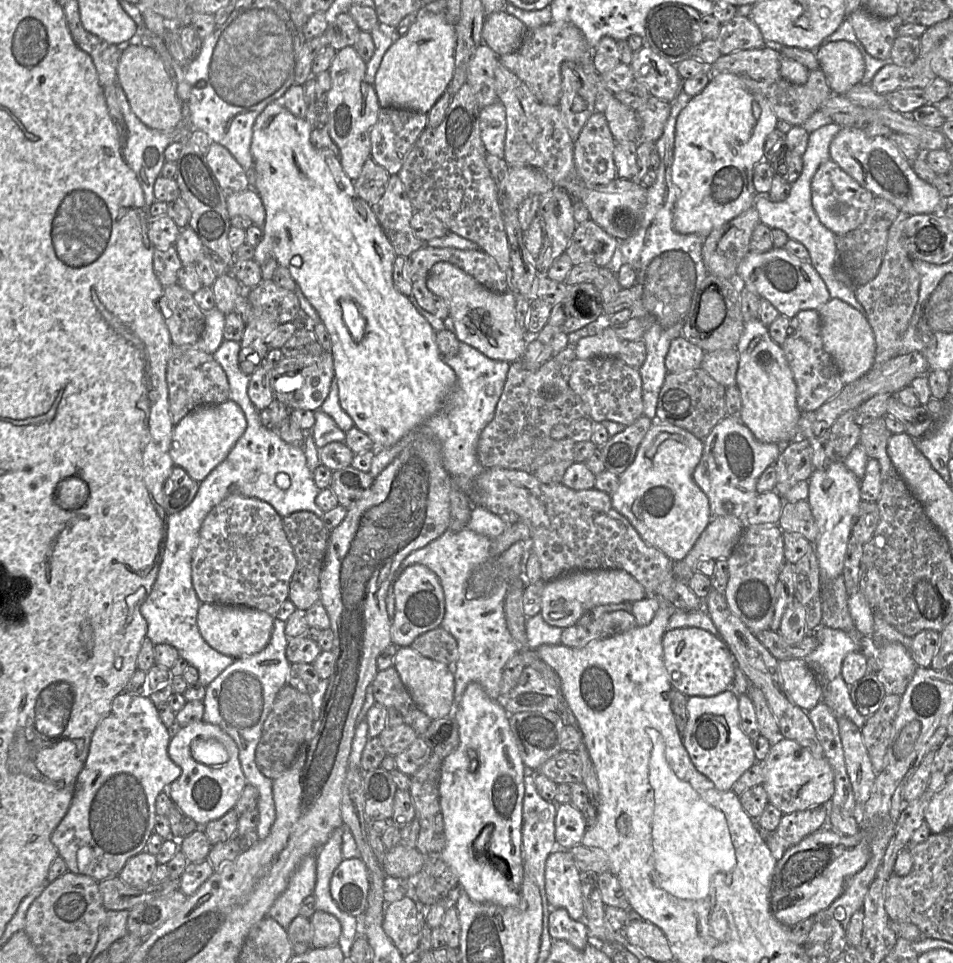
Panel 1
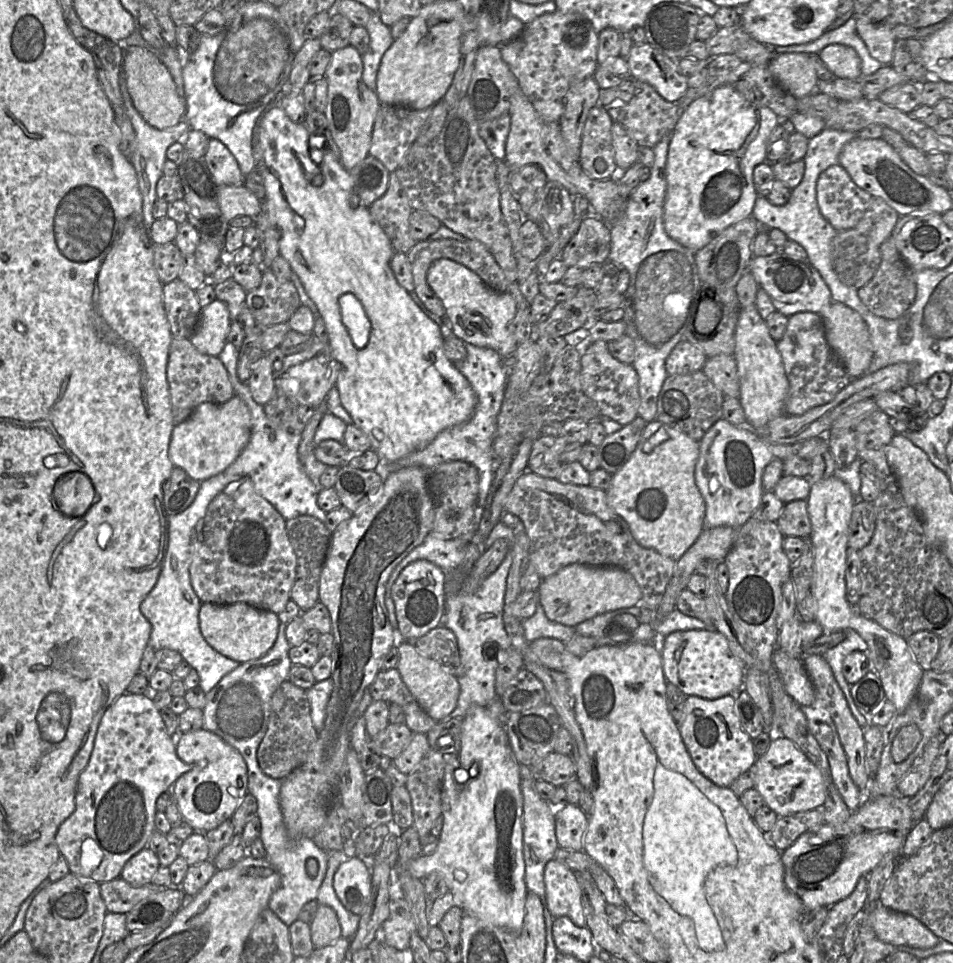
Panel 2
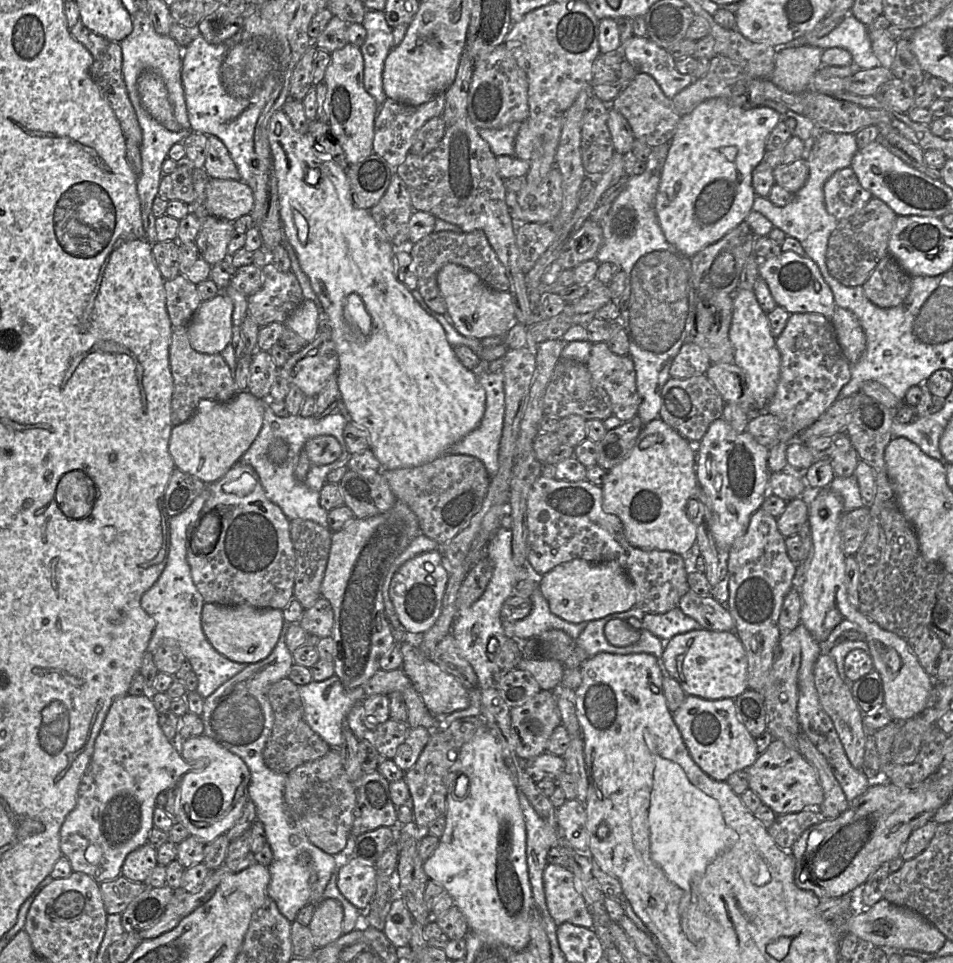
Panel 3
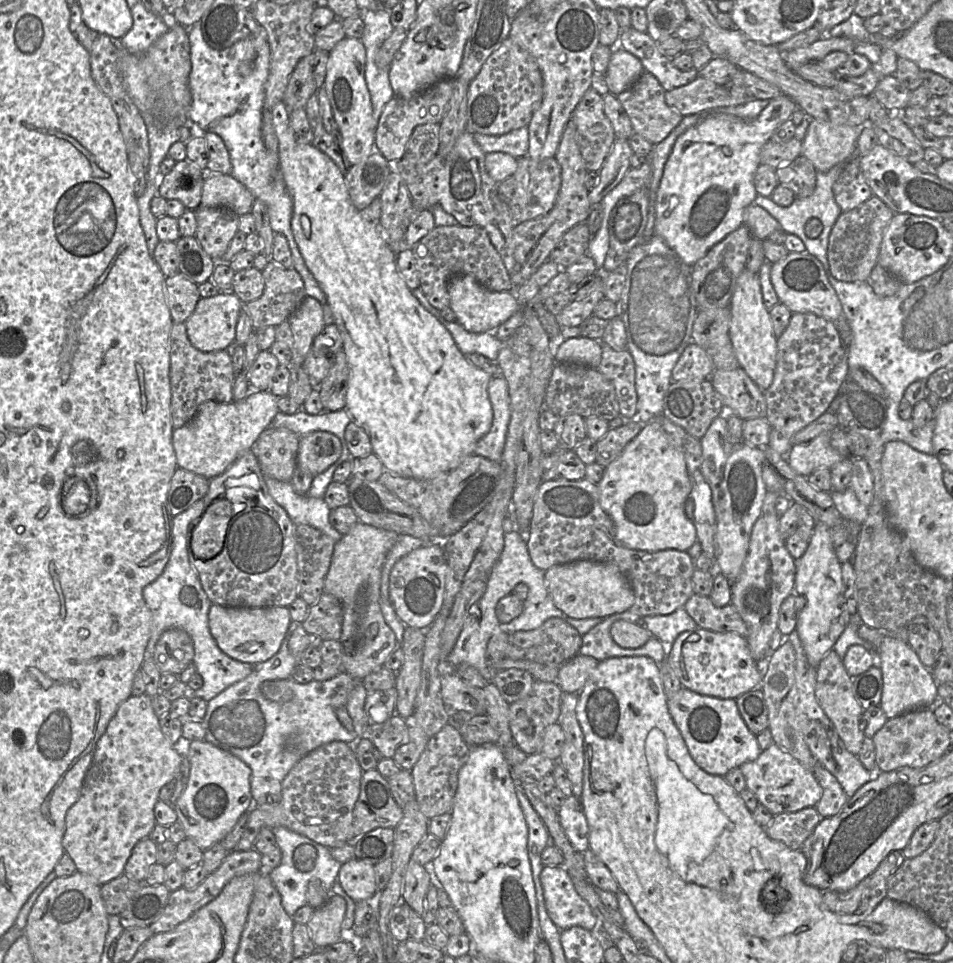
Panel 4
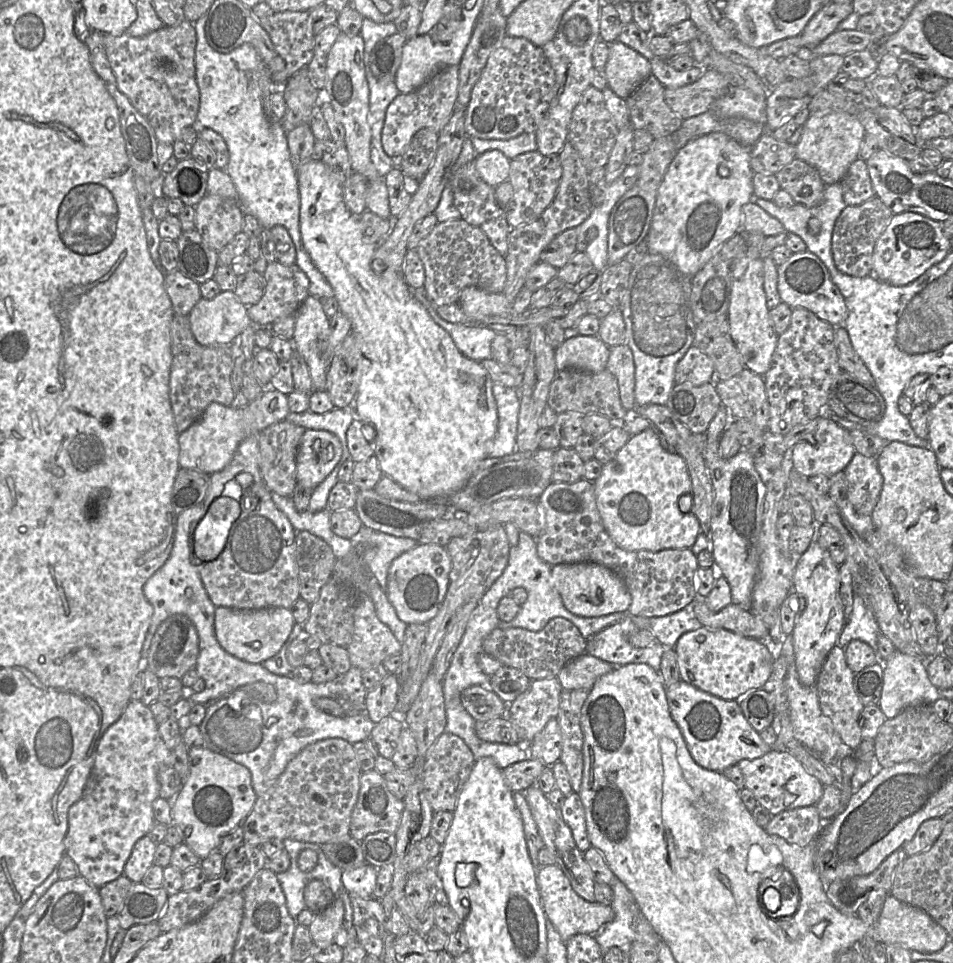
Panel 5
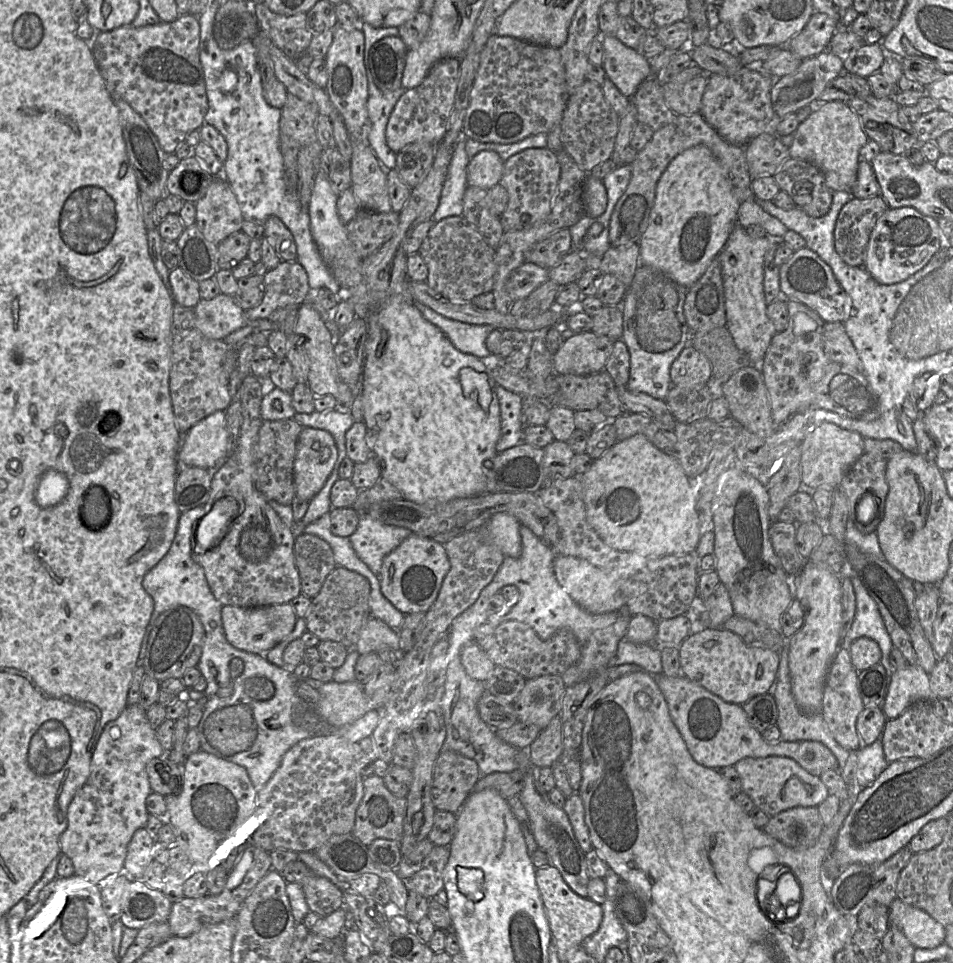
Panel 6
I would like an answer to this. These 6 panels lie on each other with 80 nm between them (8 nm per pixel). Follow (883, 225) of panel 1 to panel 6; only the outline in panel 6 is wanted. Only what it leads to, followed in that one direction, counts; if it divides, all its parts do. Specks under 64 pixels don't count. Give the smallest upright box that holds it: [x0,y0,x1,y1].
[834,196,888,267]

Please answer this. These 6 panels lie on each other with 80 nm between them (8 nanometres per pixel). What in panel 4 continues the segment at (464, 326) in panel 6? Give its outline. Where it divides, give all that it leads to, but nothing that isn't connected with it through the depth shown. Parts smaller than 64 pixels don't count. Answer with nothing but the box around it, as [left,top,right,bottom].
[411,288,505,362]

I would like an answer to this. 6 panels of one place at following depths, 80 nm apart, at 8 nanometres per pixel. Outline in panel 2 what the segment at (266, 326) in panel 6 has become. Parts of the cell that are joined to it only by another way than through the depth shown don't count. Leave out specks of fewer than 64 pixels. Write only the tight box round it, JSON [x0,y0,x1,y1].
[190,299,230,356]

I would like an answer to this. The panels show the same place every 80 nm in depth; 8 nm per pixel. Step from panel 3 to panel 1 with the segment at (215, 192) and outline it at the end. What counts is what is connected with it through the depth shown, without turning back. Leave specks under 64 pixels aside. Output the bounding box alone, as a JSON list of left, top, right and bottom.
[227,188,266,227]

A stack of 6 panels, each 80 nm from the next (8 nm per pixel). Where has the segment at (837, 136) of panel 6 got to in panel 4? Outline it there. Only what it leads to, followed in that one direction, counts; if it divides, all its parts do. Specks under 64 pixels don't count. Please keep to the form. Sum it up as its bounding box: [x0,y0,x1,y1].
[801,119,860,172]

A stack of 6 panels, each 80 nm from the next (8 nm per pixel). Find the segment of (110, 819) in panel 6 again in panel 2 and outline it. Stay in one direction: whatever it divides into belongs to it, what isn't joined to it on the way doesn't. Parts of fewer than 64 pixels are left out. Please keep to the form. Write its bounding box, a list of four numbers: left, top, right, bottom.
[56,693,191,884]

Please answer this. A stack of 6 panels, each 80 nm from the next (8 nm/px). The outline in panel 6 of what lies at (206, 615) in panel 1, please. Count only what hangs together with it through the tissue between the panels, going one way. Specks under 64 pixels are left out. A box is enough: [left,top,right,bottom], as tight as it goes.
[221,604,299,656]

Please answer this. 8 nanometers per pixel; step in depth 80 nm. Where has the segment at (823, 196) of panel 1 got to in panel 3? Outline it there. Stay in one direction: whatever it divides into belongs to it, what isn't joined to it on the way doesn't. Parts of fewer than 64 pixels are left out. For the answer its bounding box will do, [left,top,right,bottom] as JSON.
[824,166,873,221]

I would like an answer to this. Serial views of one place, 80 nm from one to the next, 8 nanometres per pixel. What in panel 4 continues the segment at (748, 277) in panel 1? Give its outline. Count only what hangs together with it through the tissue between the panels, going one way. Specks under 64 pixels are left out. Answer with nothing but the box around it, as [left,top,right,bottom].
[770,250,843,323]

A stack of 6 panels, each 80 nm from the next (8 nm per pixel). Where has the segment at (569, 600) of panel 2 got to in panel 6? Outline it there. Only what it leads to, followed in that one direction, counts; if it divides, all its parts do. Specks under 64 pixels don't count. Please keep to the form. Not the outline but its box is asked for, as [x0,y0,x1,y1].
[553,555,626,613]

